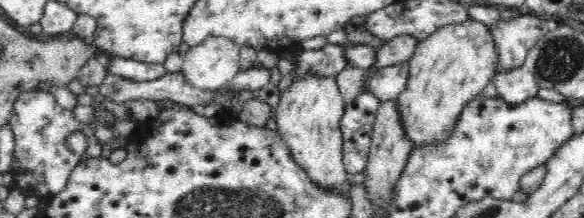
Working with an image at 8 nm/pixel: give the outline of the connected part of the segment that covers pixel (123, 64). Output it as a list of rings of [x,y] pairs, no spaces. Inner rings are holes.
[[[122,57],[112,58],[106,70],[116,76],[138,82],[151,81],[167,73],[164,63],[145,63]]]

